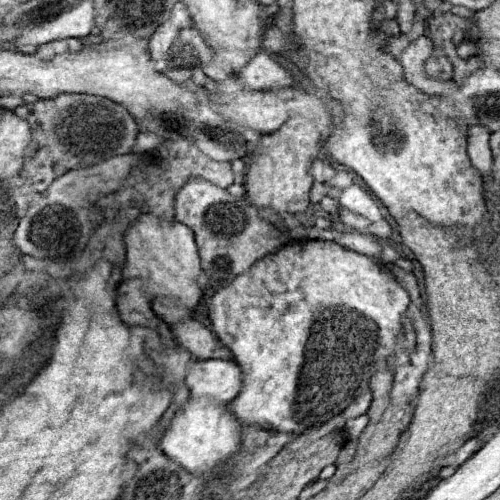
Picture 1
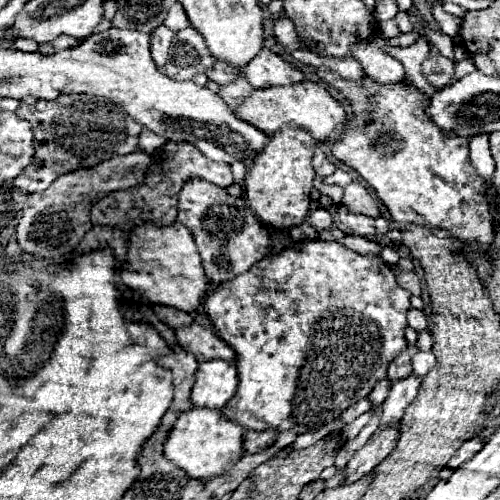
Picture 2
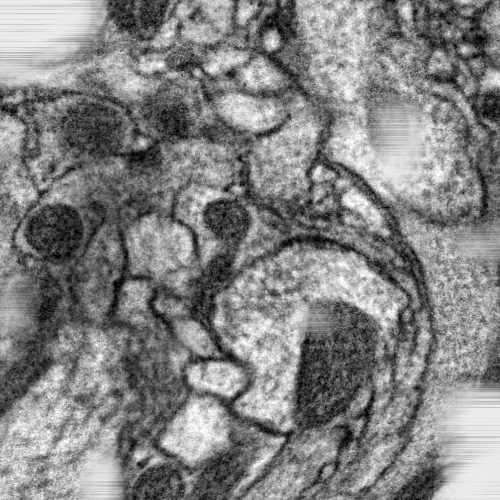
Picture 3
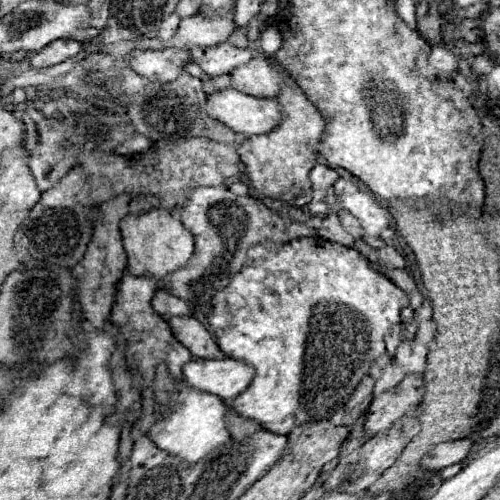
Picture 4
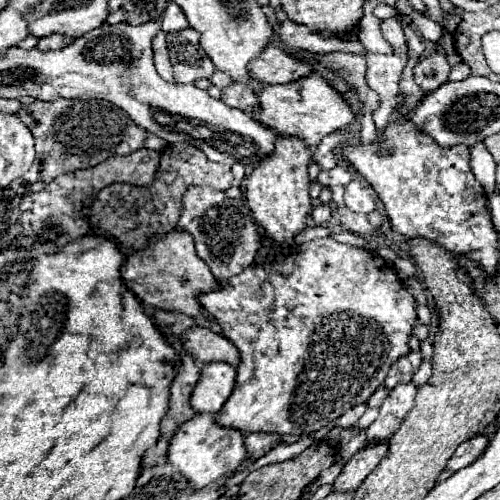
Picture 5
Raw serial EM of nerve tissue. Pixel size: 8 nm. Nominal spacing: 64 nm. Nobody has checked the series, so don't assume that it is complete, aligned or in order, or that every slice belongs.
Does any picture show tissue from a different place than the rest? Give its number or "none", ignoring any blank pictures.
none

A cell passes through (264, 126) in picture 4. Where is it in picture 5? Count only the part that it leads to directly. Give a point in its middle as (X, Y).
(310, 109)

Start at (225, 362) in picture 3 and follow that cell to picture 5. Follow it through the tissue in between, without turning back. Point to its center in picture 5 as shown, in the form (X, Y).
(217, 382)

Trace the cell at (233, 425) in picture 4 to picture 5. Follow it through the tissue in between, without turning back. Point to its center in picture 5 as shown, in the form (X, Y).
(257, 445)

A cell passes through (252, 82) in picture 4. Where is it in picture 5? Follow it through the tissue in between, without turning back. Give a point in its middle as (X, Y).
(274, 67)

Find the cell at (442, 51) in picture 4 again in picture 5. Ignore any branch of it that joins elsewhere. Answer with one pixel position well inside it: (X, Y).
(430, 72)

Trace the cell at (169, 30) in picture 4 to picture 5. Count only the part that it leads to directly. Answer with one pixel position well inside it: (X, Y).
(160, 48)

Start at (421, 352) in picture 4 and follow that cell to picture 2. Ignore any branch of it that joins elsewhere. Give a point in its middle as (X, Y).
(404, 392)

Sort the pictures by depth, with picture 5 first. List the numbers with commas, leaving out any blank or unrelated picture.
5, 2, 1, 3, 4

